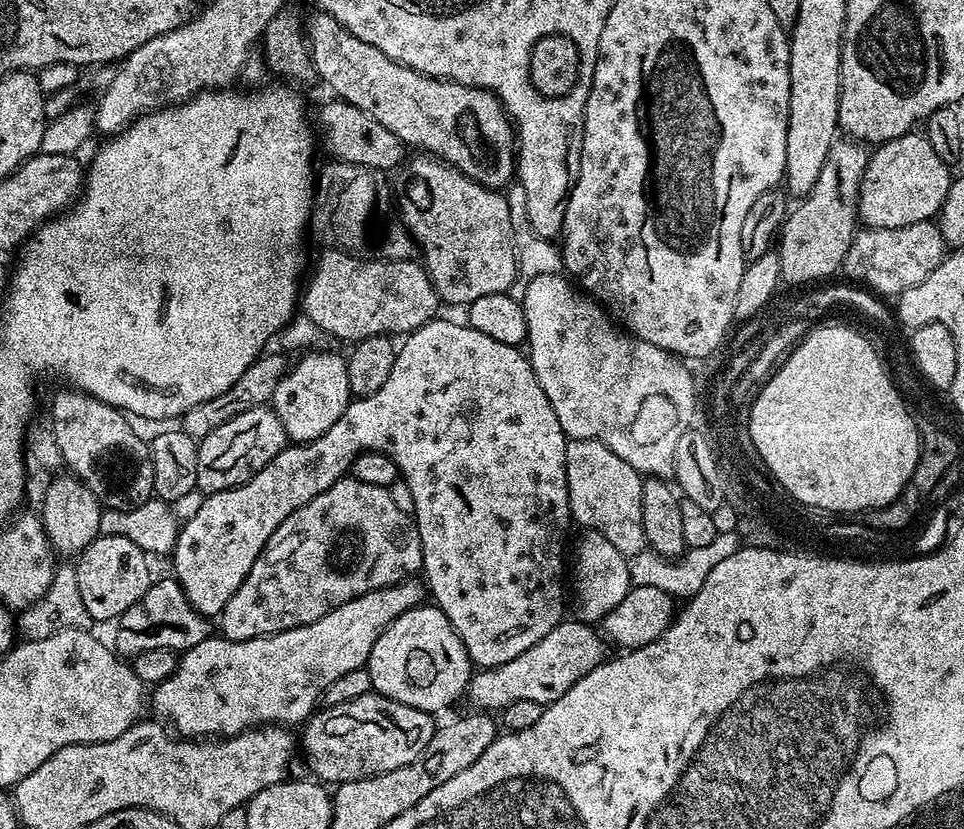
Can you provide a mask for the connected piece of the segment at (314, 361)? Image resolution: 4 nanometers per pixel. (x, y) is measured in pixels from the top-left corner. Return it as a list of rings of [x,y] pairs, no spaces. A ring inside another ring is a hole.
[[[308,350],[296,365],[289,367],[278,382],[270,401],[270,407],[278,414],[289,441],[308,444],[314,438],[326,434],[349,406],[352,391],[348,377],[348,361],[336,350]]]

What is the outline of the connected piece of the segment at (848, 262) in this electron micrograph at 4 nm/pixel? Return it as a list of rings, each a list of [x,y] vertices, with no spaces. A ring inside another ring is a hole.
[[[932,220],[914,222],[905,228],[865,227],[853,236],[852,245],[844,255],[842,272],[849,276],[849,281],[859,282],[865,289],[881,297],[896,298],[930,275],[945,255],[946,245],[940,225]]]

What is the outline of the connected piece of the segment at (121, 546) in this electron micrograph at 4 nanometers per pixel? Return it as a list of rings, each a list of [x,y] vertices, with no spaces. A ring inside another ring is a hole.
[[[99,535],[79,553],[75,561],[79,593],[83,605],[91,614],[93,621],[109,620],[115,622],[121,614],[130,610],[148,587],[154,583],[154,575],[148,569],[149,557],[130,538]]]

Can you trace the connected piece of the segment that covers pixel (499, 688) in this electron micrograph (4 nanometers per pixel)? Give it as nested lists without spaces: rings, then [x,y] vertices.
[[[565,618],[561,620],[542,642],[534,642],[530,650],[518,654],[518,658],[510,658],[510,662],[499,664],[496,668],[480,670],[470,681],[470,697],[480,710],[503,710],[510,702],[538,702],[545,706],[553,704],[574,682],[578,682],[590,670],[594,670],[606,659],[606,641],[599,631],[596,632],[591,623],[579,619]]]

